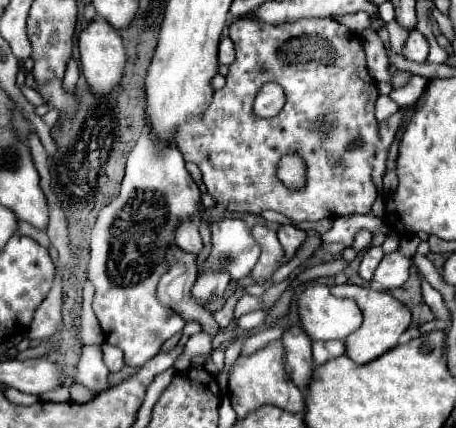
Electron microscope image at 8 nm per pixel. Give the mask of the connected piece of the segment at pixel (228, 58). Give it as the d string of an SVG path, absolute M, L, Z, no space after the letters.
M223 37L219 43L219 61L223 65L231 65L235 61L235 49L233 49L233 41L229 37Z

